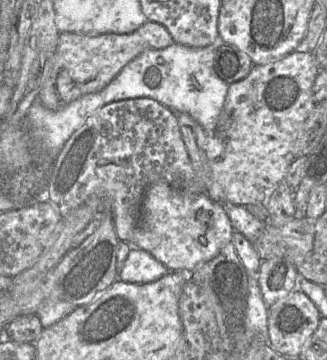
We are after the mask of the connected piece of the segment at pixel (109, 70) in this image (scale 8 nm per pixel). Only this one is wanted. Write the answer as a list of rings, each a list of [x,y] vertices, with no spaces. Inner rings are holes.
[[[147,20],[130,34],[83,34],[62,32],[59,35],[54,63],[38,101],[49,110],[58,110],[79,97],[106,87],[119,72],[146,49],[164,49],[174,40],[161,24]]]

